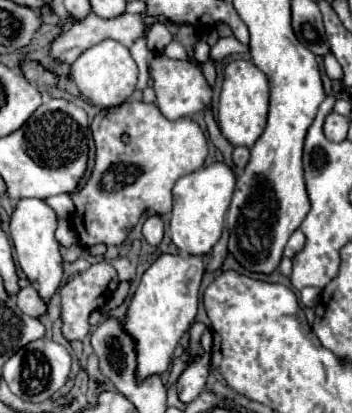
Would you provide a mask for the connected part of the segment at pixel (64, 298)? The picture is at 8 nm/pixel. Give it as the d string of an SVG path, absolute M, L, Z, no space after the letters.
M101 261L101 263L93 263L87 271L75 275L73 279L69 279L63 287L61 287L61 321L63 321L63 337L67 341L81 341L91 325L89 325L89 315L95 309L101 309L105 305L105 301L113 295L113 291L117 289L119 279L117 279L117 271L113 269L113 265Z

